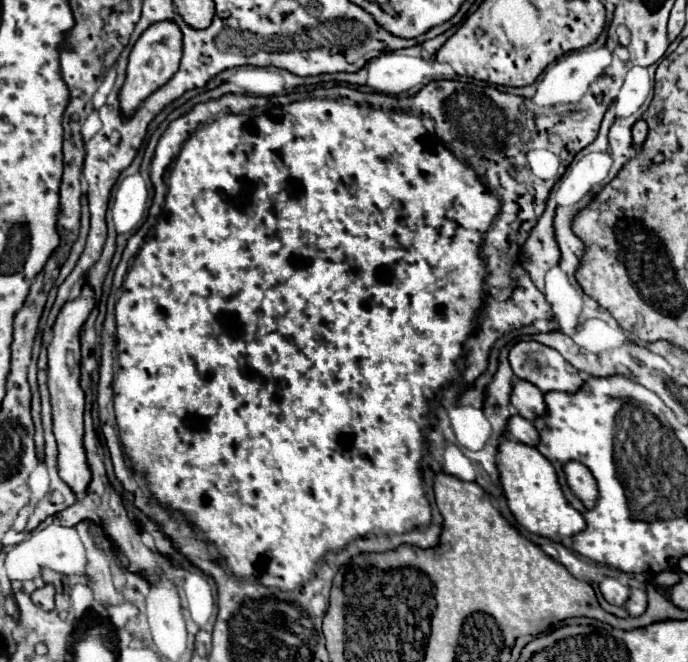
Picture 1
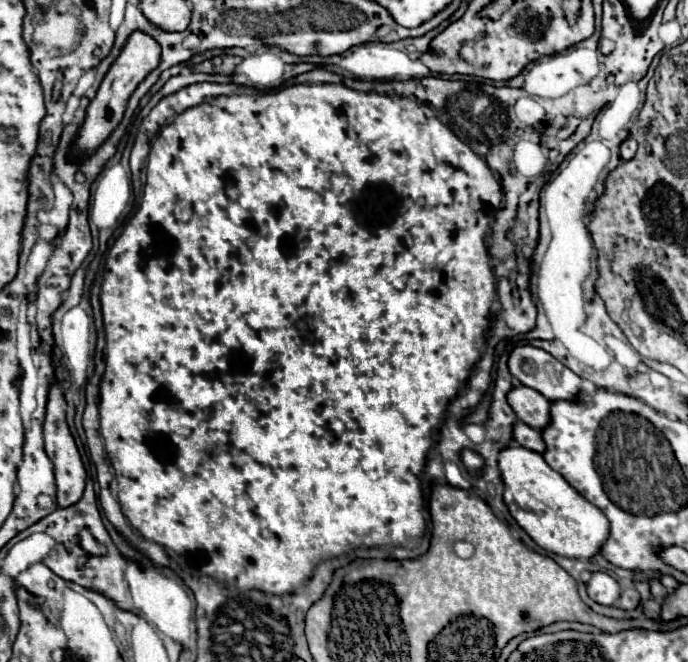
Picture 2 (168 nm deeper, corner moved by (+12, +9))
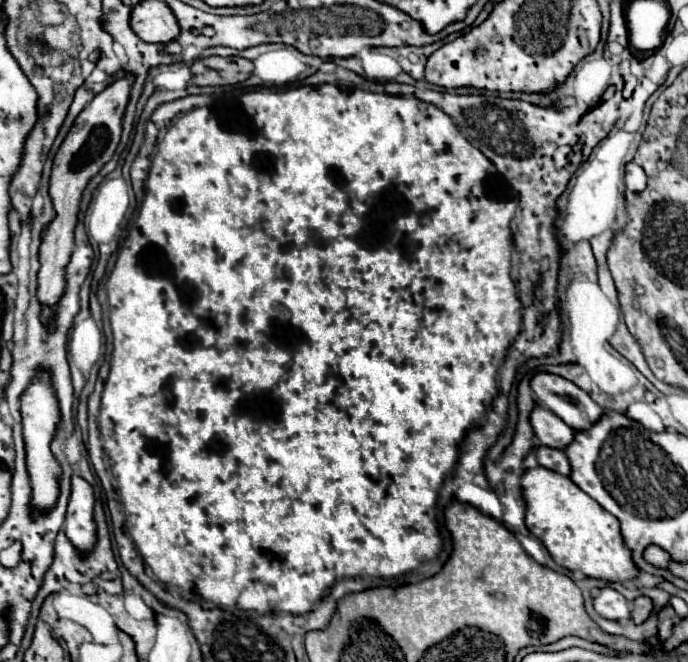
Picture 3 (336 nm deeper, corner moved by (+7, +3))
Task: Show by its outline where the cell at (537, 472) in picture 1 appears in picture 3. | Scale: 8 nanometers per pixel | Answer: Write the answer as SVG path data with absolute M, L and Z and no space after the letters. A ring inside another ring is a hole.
M539 465L527 469L521 475L521 483L527 507L525 525L547 547L557 565L605 581L629 581L637 575L631 553L623 543L619 521L569 477Z

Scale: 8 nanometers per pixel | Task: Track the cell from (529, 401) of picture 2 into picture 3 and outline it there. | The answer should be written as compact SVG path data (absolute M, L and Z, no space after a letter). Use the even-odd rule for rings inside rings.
M537 405L529 417L533 431L541 445L553 447L553 449L565 449L573 441L573 429L565 425L553 411Z

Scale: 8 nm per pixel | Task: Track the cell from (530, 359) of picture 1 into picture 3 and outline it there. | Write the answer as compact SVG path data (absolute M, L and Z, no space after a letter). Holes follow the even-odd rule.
M541 371L533 375L529 385L537 403L559 415L577 431L589 429L603 413L603 409L581 387L561 375Z

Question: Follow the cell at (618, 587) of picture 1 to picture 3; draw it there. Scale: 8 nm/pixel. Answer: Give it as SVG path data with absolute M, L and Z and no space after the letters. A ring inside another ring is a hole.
M603 587L599 597L595 597L593 605L595 605L595 611L605 619L619 621L623 617L629 617L627 599L619 591L615 591L613 587Z

